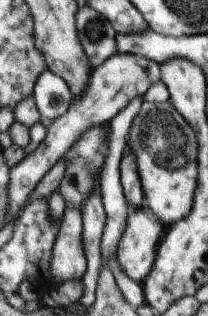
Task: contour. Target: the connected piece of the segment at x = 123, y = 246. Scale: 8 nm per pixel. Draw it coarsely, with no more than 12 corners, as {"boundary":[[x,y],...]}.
{"boundary":[[131,209],[116,259],[143,283],[166,228]]}

